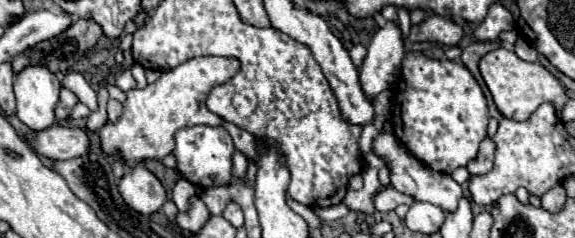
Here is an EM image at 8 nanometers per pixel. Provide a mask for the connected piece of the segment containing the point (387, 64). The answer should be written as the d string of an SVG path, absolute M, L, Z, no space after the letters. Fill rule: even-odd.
M387 22L371 40L367 56L359 66L359 82L369 102L383 90L389 90L399 80L399 68L405 58L401 30L393 22Z

